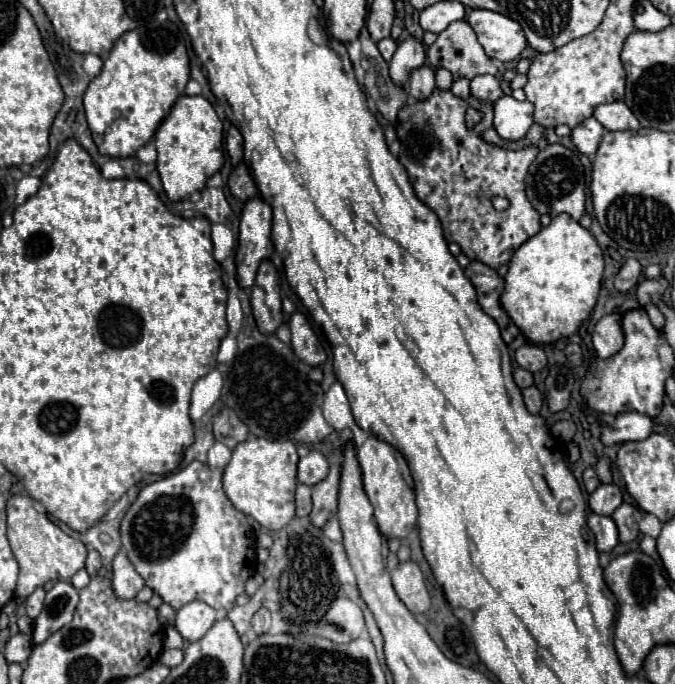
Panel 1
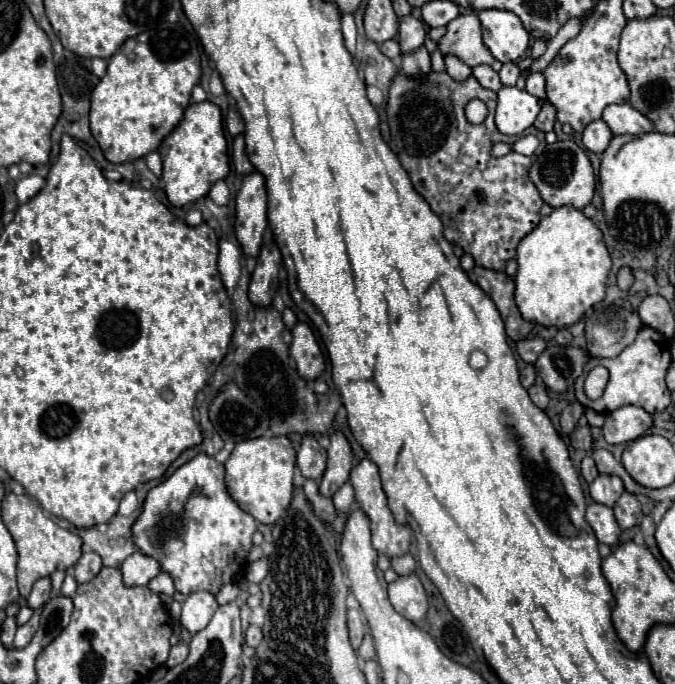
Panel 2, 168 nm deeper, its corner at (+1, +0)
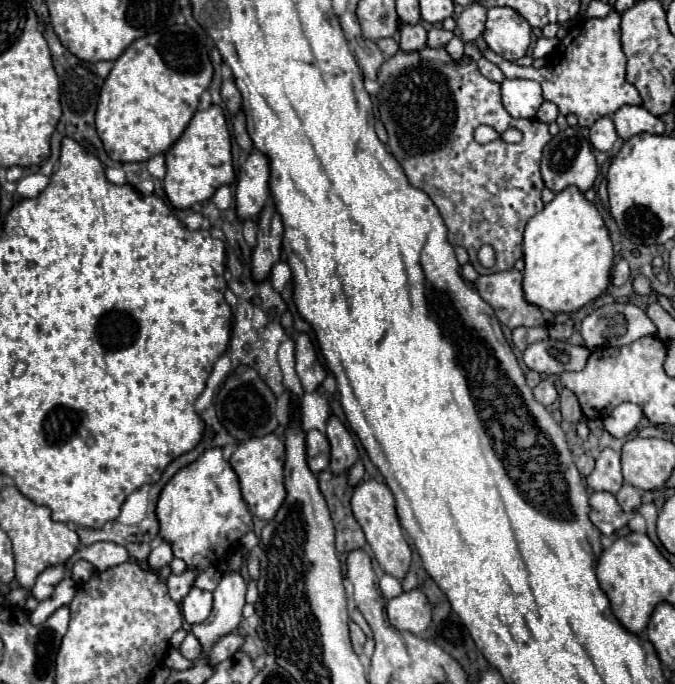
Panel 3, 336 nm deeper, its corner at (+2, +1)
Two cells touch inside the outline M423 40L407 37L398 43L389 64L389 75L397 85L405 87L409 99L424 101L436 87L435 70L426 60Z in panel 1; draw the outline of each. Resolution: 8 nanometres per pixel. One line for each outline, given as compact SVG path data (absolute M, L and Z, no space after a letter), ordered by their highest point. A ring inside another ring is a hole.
M407 37L402 43L398 43L395 54L389 64L389 75L397 85L406 86L409 81L410 70L417 69L427 63L427 46L423 40L416 37Z
M428 63L410 70L409 81L405 86L409 99L424 101L435 87L435 70Z

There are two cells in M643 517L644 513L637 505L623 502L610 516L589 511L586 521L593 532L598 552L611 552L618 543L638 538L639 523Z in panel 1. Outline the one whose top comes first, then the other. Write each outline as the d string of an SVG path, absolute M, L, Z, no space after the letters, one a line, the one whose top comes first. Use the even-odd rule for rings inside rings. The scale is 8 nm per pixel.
M623 502L610 516L617 525L620 543L628 543L638 538L640 535L639 523L644 513L637 505L633 506Z
M589 511L587 526L593 532L598 552L611 552L618 543L618 529L611 516Z

